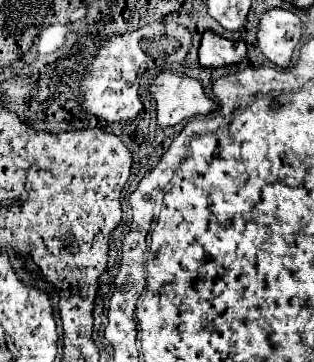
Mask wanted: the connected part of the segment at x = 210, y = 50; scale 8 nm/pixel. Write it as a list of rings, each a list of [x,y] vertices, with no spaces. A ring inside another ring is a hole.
[[[205,31],[199,47],[199,63],[203,67],[225,67],[239,63],[247,55],[247,47],[243,41],[231,41],[219,37],[213,31]]]

